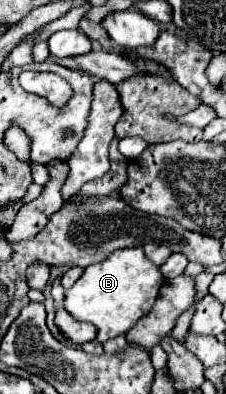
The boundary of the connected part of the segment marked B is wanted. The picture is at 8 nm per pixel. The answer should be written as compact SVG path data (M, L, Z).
M140 247L118 249L116 253L110 253L102 263L88 265L84 269L74 287L66 291L64 309L78 321L94 323L98 329L98 341L106 343L108 339L128 333L136 321L152 309L152 303L156 301L162 285L164 277L160 267L148 261Z

